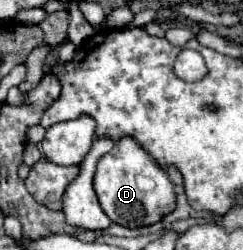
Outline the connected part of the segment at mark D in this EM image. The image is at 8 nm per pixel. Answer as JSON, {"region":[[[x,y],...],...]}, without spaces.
{"region":[[[131,136],[115,142],[113,150],[99,158],[93,186],[103,212],[121,226],[139,228],[159,222],[175,208],[175,190],[167,172],[157,164],[151,154]]]}

